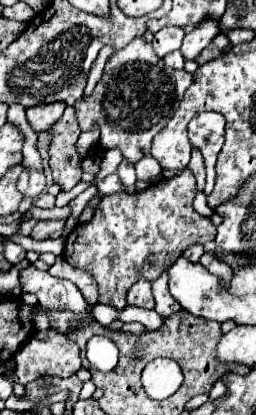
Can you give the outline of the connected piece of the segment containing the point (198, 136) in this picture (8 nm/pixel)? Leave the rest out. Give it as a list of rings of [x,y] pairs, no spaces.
[[[201,112],[189,122],[189,140],[191,146],[199,148],[205,158],[207,184],[205,194],[211,194],[215,188],[215,162],[219,148],[225,142],[225,118],[219,112]]]

